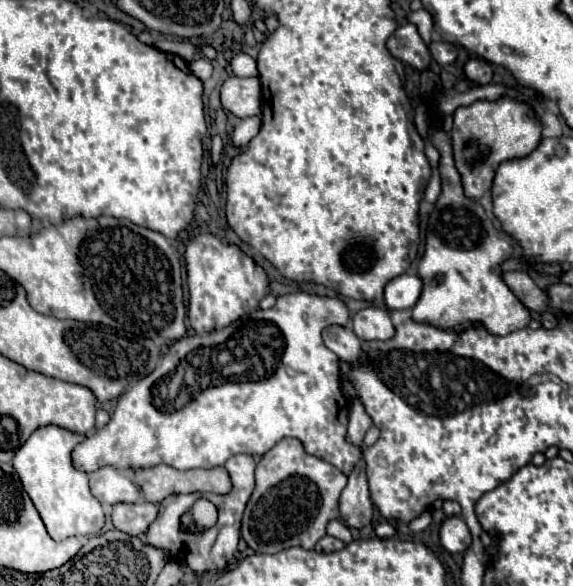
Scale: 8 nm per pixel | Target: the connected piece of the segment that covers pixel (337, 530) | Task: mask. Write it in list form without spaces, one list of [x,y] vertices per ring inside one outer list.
[[[336,519],[330,521],[328,527],[326,527],[326,531],[328,531],[328,535],[332,535],[332,537],[344,541],[344,543],[352,541],[352,533],[350,533],[350,529],[342,521],[336,521]]]

